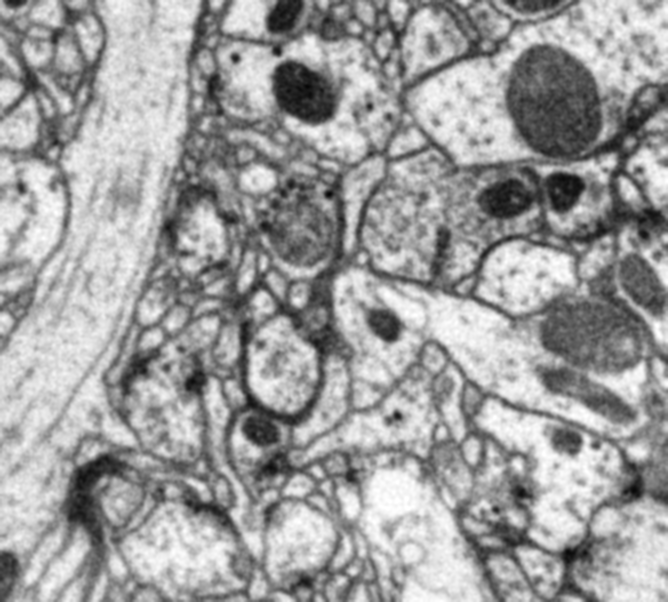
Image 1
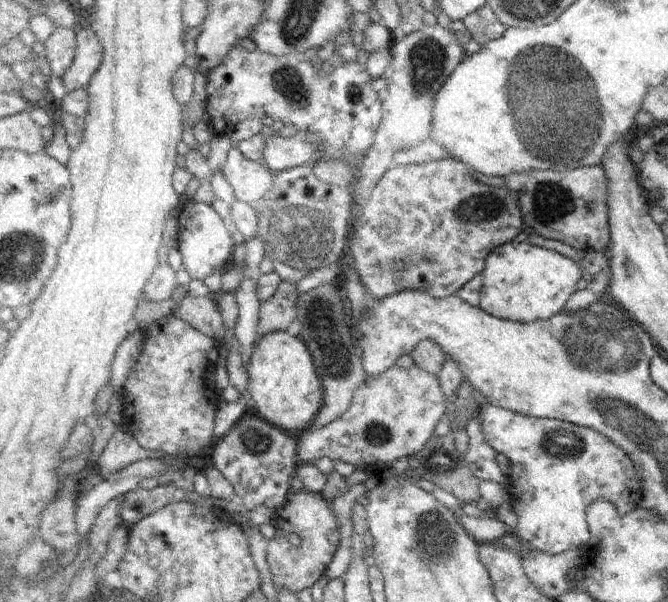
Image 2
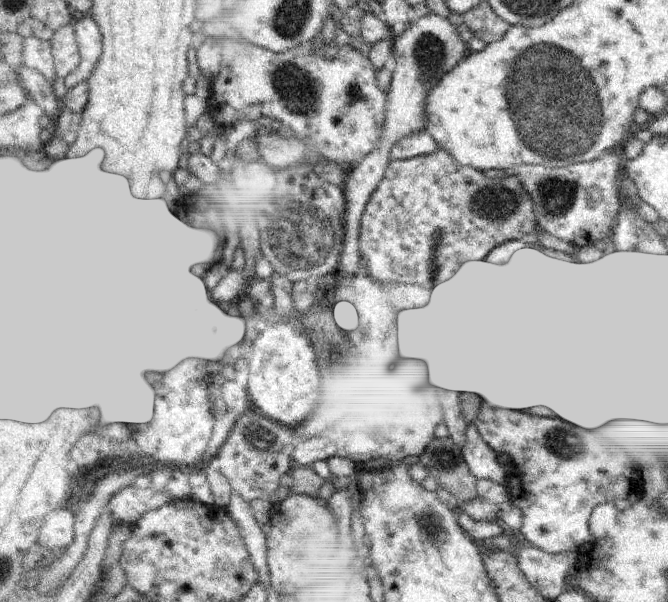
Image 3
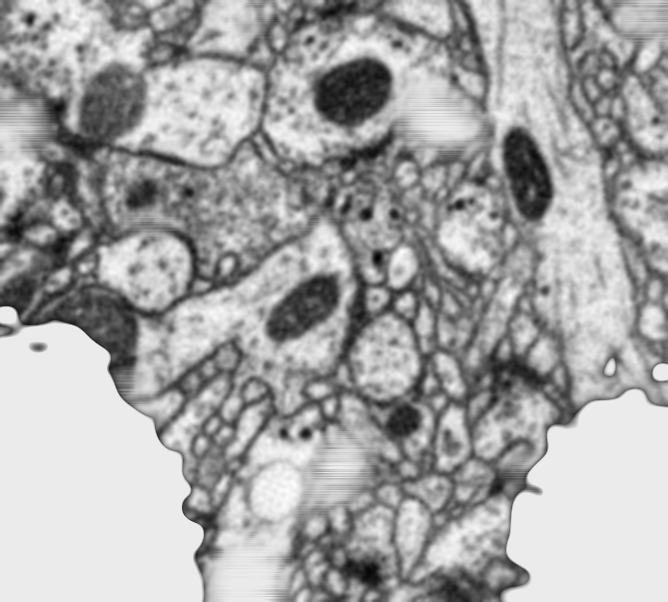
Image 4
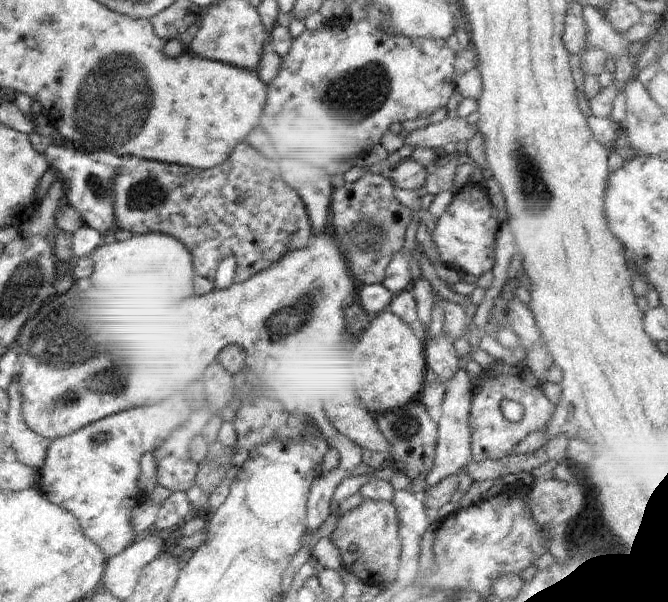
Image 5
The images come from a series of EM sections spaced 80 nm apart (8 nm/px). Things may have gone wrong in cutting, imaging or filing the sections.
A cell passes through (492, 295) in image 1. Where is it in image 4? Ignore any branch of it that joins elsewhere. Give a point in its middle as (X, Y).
(154, 269)

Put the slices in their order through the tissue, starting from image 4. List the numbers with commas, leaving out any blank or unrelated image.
4, 5, 1, 3, 2

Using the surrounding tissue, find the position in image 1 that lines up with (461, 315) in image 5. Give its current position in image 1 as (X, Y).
(206, 315)

